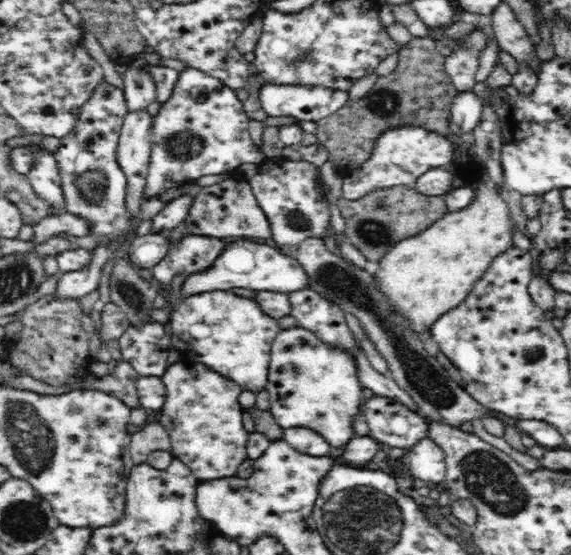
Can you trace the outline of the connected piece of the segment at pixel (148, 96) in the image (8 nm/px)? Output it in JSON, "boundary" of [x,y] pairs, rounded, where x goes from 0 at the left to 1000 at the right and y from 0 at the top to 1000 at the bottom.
{"boundary":[[[226,121],[217,132],[217,164],[219,186],[224,200],[247,200],[271,182],[275,168],[271,148],[249,123]]]}

